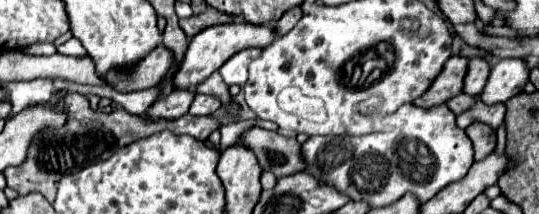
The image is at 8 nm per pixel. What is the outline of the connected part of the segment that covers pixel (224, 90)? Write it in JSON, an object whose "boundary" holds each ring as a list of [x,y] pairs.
{"boundary":[[[214,72],[210,78],[206,78],[202,84],[198,84],[198,86],[196,86],[196,92],[216,96],[216,98],[222,102],[222,106],[226,108],[226,112],[228,112],[232,118],[238,118],[238,116],[240,116],[240,106],[234,102],[234,98],[232,98],[228,86],[224,84],[220,72]]]}

